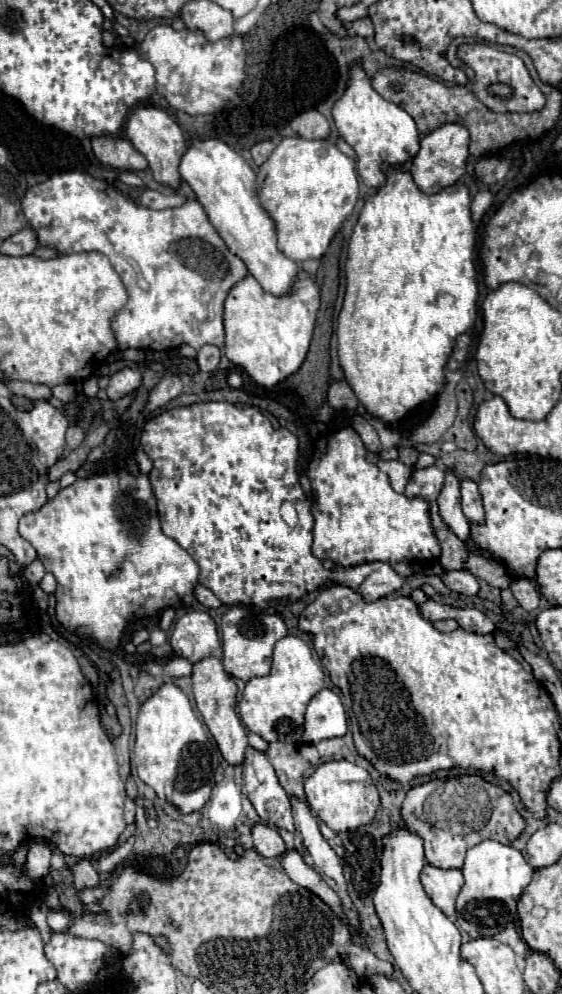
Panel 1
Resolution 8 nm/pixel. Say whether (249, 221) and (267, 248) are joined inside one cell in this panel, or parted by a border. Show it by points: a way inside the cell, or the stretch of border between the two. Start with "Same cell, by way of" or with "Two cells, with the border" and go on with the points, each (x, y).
Same cell, by way of (264, 232)

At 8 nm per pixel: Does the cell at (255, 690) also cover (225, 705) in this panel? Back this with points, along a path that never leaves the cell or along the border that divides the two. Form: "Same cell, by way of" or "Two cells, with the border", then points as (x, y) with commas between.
Two cells, with the border (239, 696), (238, 703), (236, 703), (237, 713), (240, 716), (242, 723), (246, 726), (246, 729), (248, 729), (248, 731)

